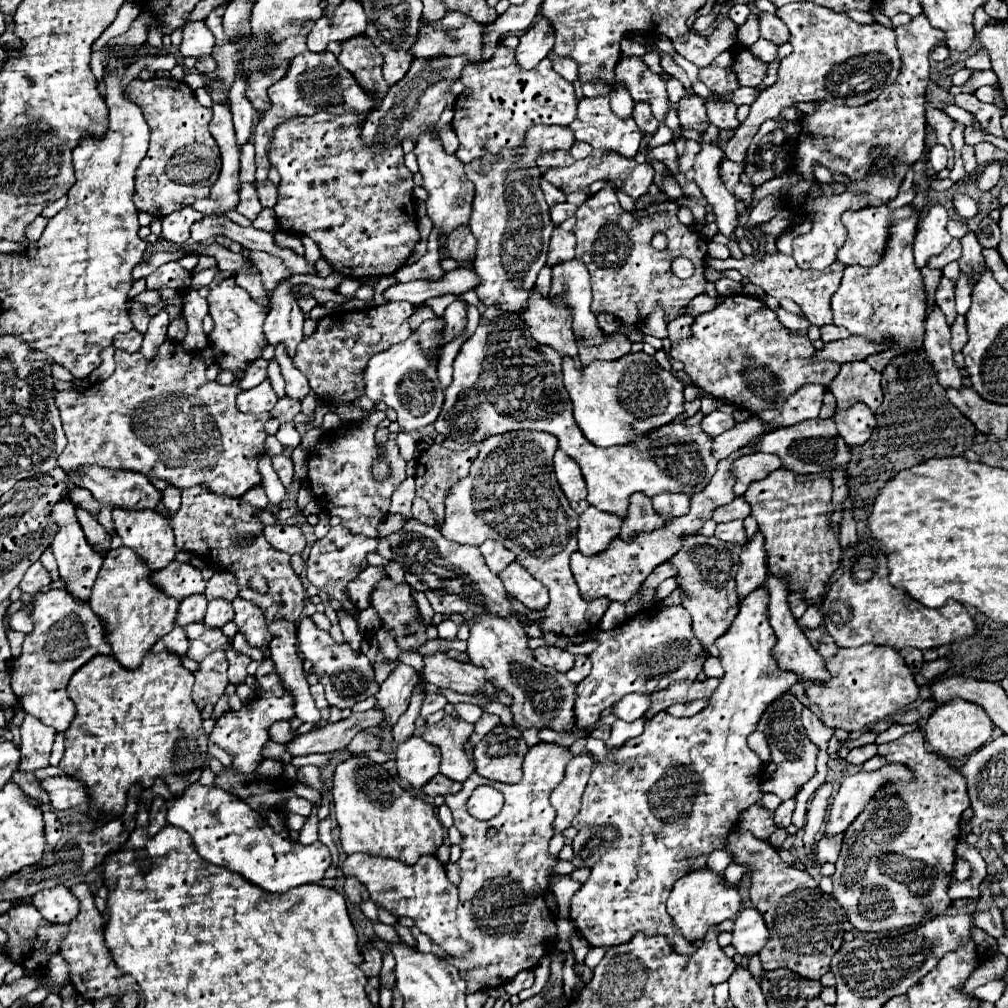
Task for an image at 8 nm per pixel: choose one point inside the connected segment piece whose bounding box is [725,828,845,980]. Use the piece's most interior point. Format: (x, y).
(805, 925)

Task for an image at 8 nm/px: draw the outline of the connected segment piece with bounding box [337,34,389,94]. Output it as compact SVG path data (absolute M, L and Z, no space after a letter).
M365 34L341 42L341 54L337 60L345 70L351 70L363 86L375 86L375 90L383 90L383 94L389 90L389 84L381 76L383 54L379 54L379 48Z

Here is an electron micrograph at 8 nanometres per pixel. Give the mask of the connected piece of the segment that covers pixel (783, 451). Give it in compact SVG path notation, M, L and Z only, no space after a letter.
M813 418L813 420L803 420L795 426L789 428L777 428L771 432L765 432L757 444L755 444L755 452L769 452L769 454L777 454L783 462L785 468L799 472L799 474L821 474L827 472L831 466L836 466L832 471L832 504L835 506L833 514L831 514L831 526L835 530L835 534L839 536L839 522L843 518L843 510L841 504L847 498L847 484L845 477L845 466L849 462L849 450L847 444L843 442L843 438L839 438L839 432L835 428L835 422L831 418L821 420L821 418Z

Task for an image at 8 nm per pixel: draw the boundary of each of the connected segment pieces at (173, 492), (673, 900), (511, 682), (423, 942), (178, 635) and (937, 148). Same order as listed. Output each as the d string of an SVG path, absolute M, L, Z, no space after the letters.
M170 485L169 488L163 491L162 501L168 510L169 518L173 517L181 505L181 490Z
M711 868L687 872L683 878L675 882L671 896L667 900L667 914L673 918L673 922L677 924L677 928L687 940L693 940L693 942L701 940L713 924L721 924L723 920L735 918L737 912L741 910L739 892L723 882L725 882L723 874Z
M481 612L471 618L469 622L469 640L467 640L467 654L471 662L483 666L487 670L487 678L501 690L507 690L513 698L511 714L519 728L551 728L557 732L567 730L571 726L571 706L575 700L575 684L567 680L567 676L541 666L533 658L533 650L527 646L529 638L515 618L515 614L503 618Z
M419 934L419 938L417 938L417 948L421 950L421 952L433 952L433 954L443 954L443 950L437 946L437 944L433 944L425 934Z
M175 626L173 628L173 632L169 634L169 636L165 636L165 638L161 638L159 642L155 642L155 646L151 648L153 652L163 652L163 650L173 650L173 652L177 652L179 656L185 656L185 652L187 652L187 634L185 634L185 630L181 628L181 626Z
M933 144L929 150L927 150L927 158L929 158L929 164L935 172L943 170L947 166L947 148L943 144Z

